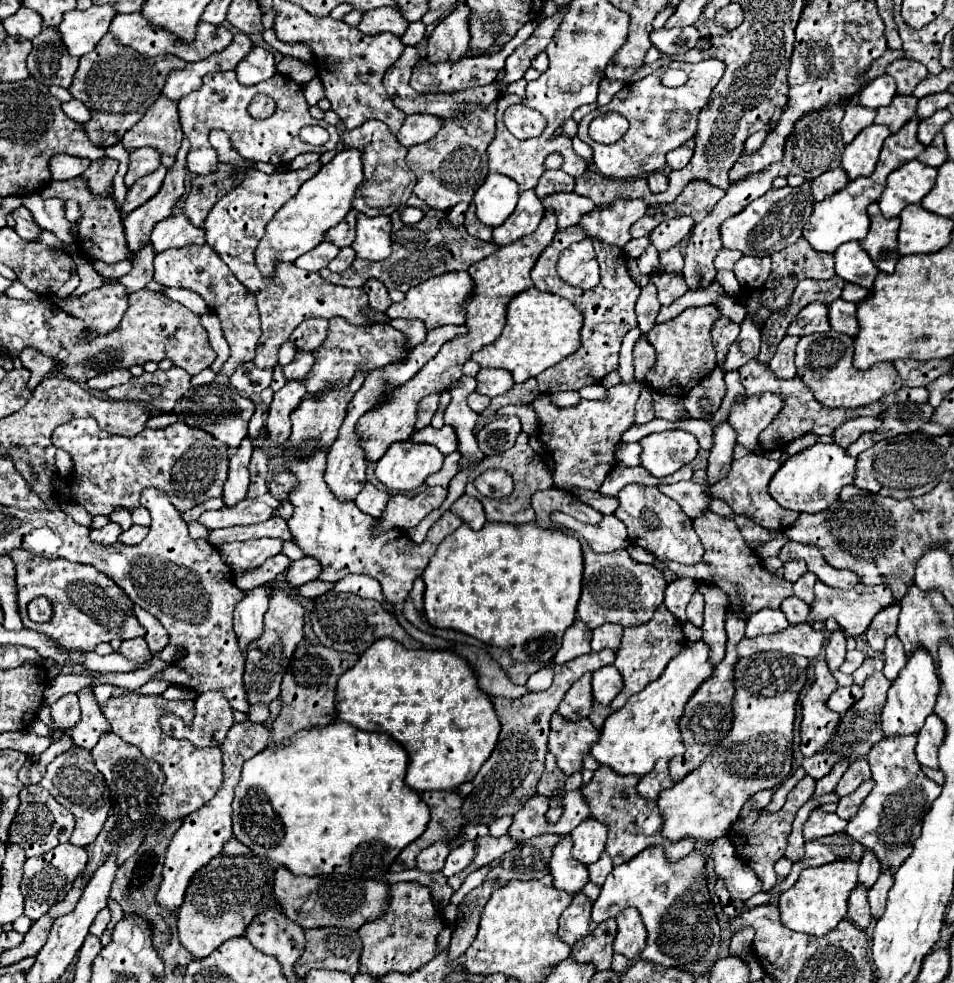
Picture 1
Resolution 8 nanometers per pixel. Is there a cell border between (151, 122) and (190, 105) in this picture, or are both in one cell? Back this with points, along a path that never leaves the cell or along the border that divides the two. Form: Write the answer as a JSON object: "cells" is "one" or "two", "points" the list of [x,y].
{"cells":"two","points":[[179,101],[178,109],[180,114],[180,123],[183,134],[185,136]]}

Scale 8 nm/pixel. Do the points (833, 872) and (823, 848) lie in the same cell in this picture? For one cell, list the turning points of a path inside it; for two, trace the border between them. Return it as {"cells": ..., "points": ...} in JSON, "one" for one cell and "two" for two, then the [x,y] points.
{"cells":"two","points":[[780,894],[791,889],[798,882],[799,874],[804,869],[818,868],[842,859],[851,859],[859,862]]}

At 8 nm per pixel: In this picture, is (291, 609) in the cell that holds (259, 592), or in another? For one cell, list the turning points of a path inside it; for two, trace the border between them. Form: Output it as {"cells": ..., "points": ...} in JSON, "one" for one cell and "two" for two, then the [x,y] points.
{"cells":"two","points":[[246,654],[250,643],[259,639],[263,633],[263,620],[264,615],[269,609],[269,598]]}

